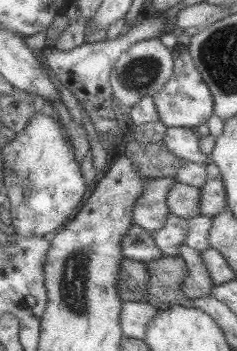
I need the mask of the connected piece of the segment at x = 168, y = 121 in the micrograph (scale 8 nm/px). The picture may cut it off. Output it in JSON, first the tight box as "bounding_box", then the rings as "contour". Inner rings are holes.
{"bounding_box":[153,43,212,129],"contour":[[[178,43],[173,48],[174,74],[164,85],[164,88],[153,97],[161,118],[167,127],[184,127],[190,129],[192,126],[200,126],[208,120],[212,114],[212,97],[209,85],[202,80],[187,46]]]}

